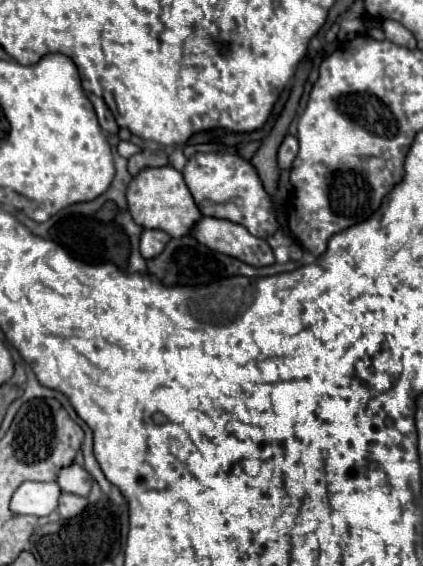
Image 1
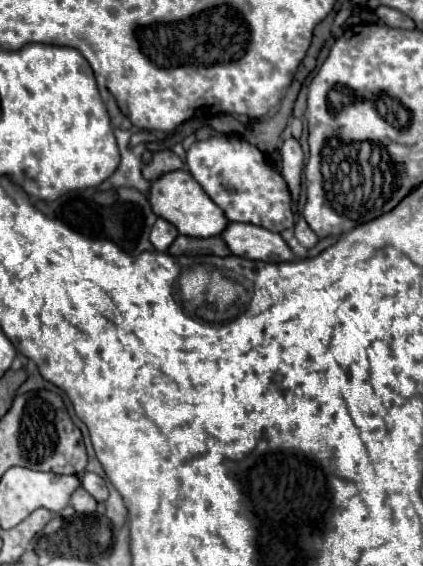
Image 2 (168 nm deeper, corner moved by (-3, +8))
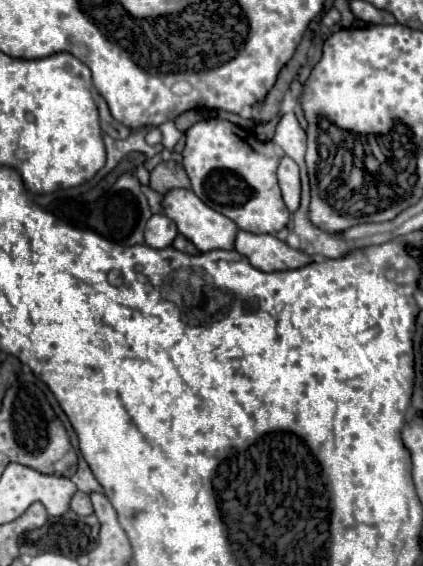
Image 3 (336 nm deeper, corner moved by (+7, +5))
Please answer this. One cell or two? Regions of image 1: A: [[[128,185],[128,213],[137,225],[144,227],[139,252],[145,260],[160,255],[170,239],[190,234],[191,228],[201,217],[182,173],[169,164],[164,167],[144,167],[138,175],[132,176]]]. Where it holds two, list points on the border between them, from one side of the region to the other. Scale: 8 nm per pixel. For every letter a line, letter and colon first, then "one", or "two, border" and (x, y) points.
A: two, border (144, 229), (160, 228), (171, 238)

